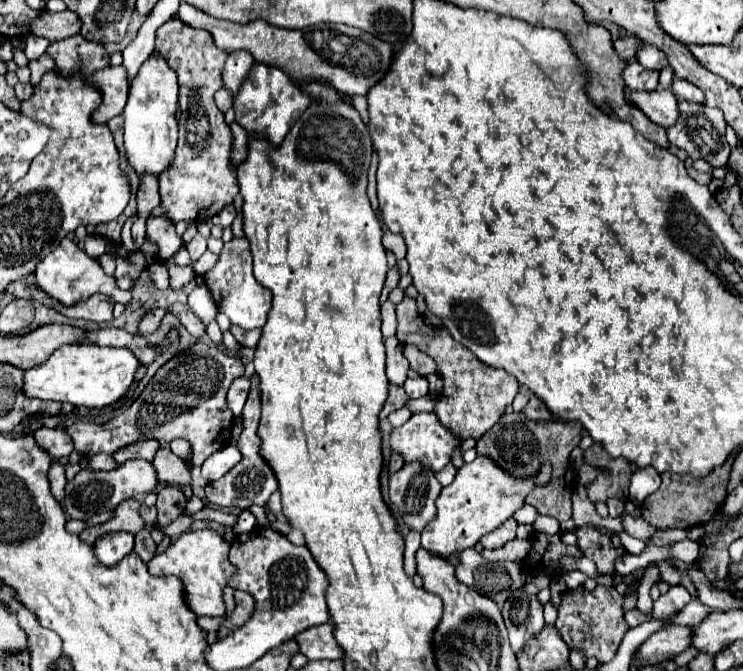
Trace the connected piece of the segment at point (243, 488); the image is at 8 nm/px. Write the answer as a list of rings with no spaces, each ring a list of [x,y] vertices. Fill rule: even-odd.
[[[258,374],[250,376],[250,394],[242,412],[242,432],[238,438],[234,438],[230,444],[236,450],[242,450],[242,460],[230,470],[226,472],[220,480],[210,482],[206,486],[206,500],[212,504],[218,504],[222,508],[250,508],[252,504],[258,506],[266,506],[268,498],[278,490],[278,482],[274,476],[274,470],[268,466],[268,462],[262,458],[260,448],[262,448],[262,440],[258,436],[258,422],[260,422],[260,378]]]

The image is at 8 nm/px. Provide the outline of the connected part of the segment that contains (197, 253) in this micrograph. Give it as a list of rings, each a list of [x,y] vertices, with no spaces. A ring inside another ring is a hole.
[[[198,234],[192,242],[188,242],[188,244],[186,244],[186,248],[188,248],[188,254],[190,254],[192,262],[196,262],[196,260],[206,252],[206,240],[204,240],[204,238],[200,238],[200,234]]]

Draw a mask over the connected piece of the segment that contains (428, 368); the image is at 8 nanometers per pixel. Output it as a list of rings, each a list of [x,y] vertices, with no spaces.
[[[404,346],[404,356],[408,358],[410,368],[416,370],[420,376],[436,374],[436,370],[438,370],[438,368],[436,368],[436,362],[434,362],[428,354],[420,352],[416,346]]]

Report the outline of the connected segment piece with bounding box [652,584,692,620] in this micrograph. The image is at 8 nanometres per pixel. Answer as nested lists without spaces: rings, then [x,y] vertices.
[[[680,584],[670,586],[666,594],[661,595],[658,600],[654,601],[652,614],[654,614],[654,618],[668,620],[682,606],[686,606],[690,600],[692,600],[692,596],[684,586],[680,586]]]

